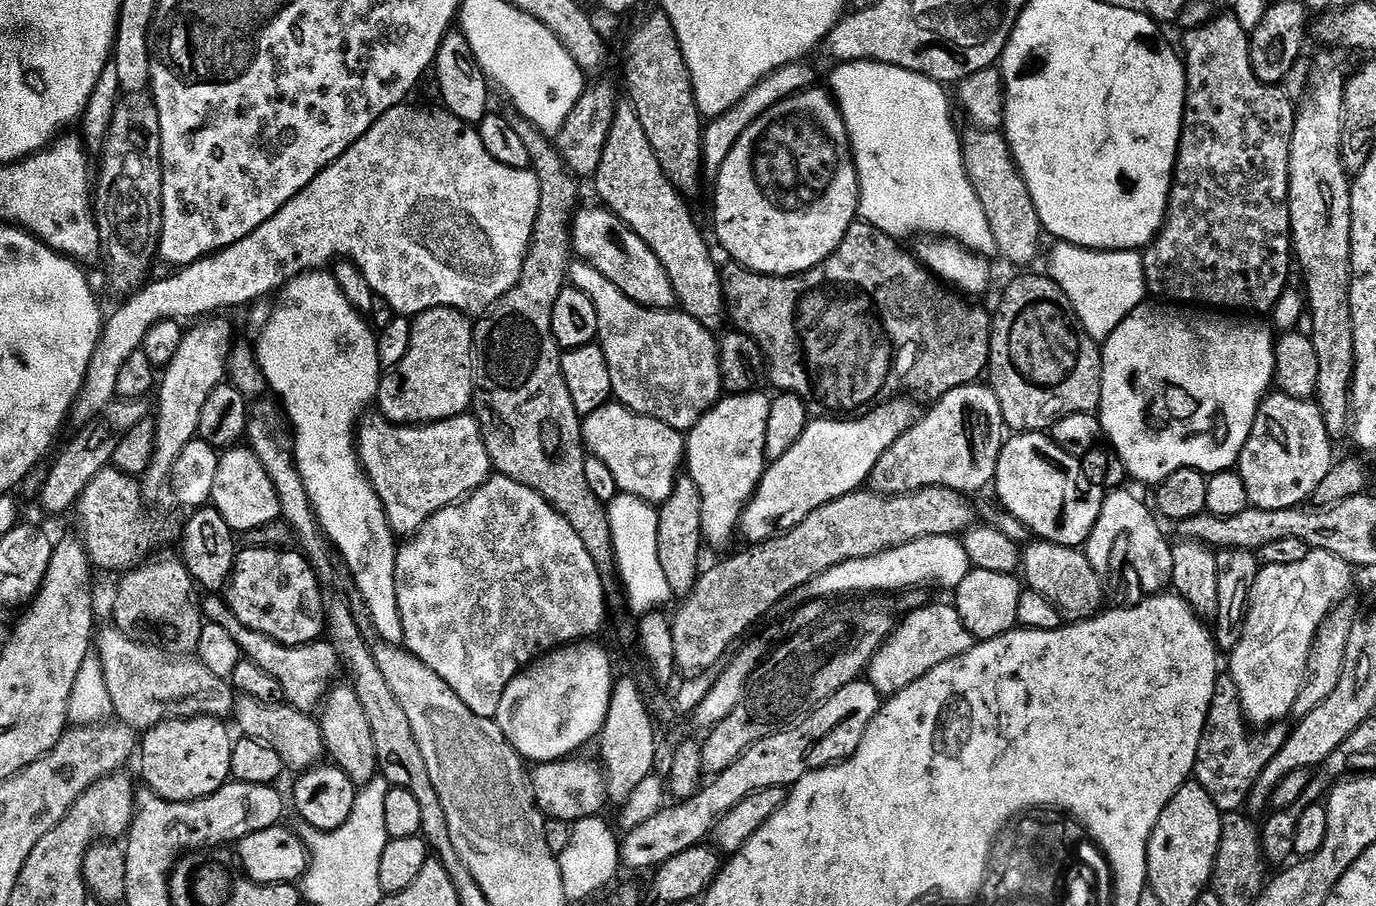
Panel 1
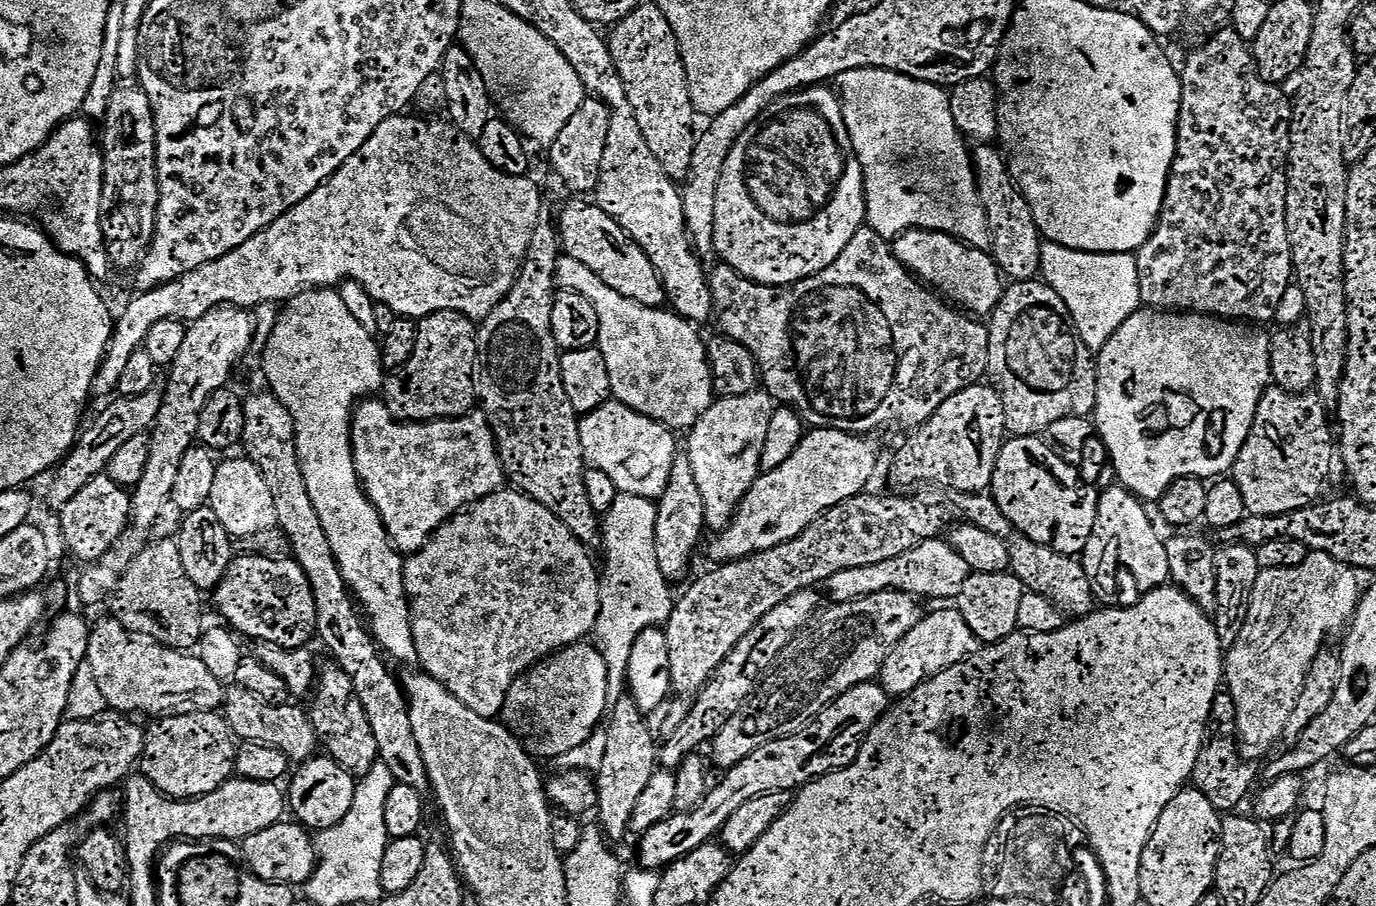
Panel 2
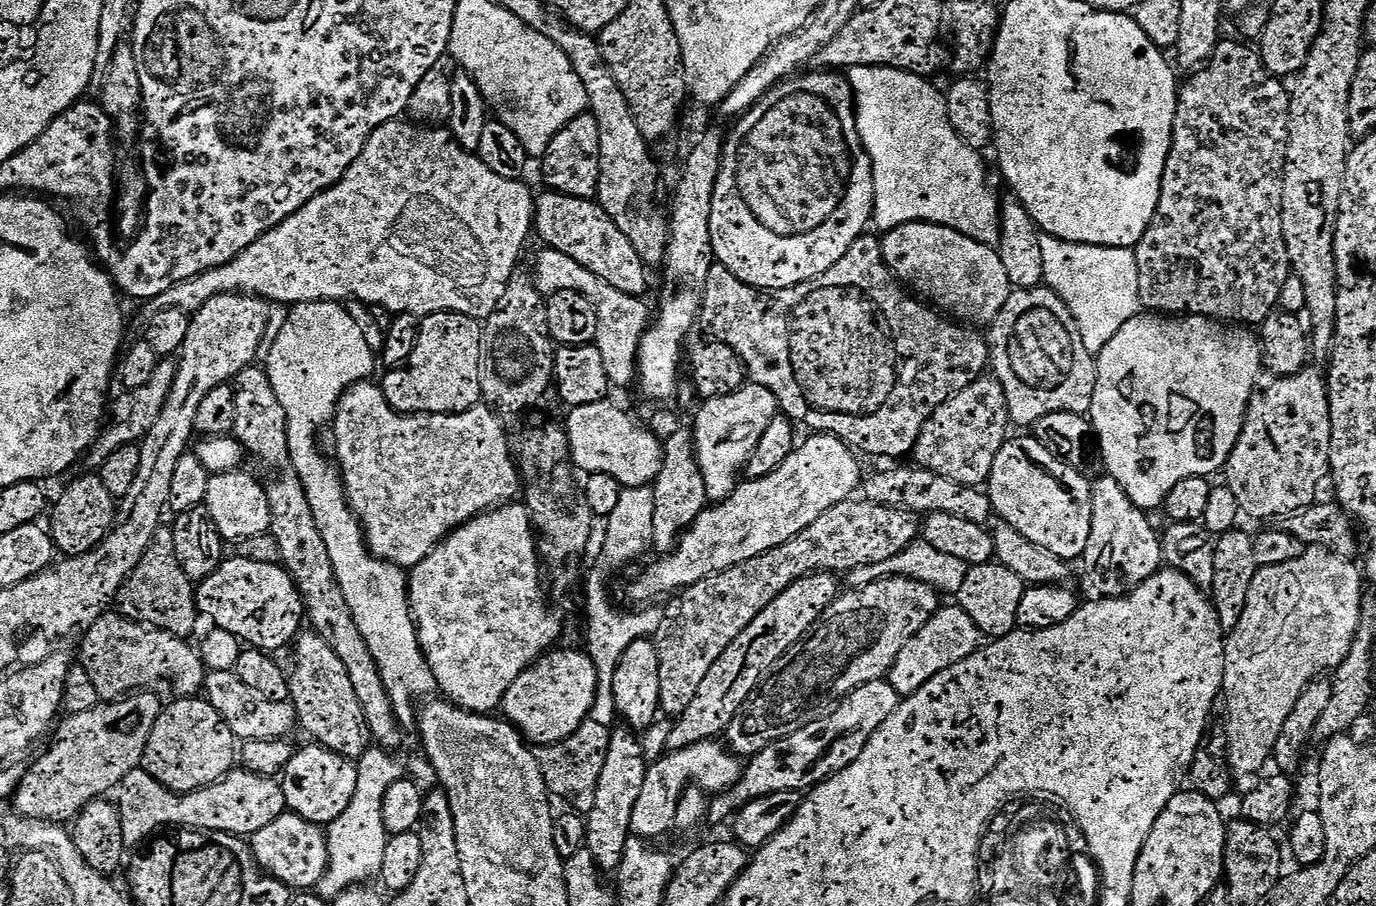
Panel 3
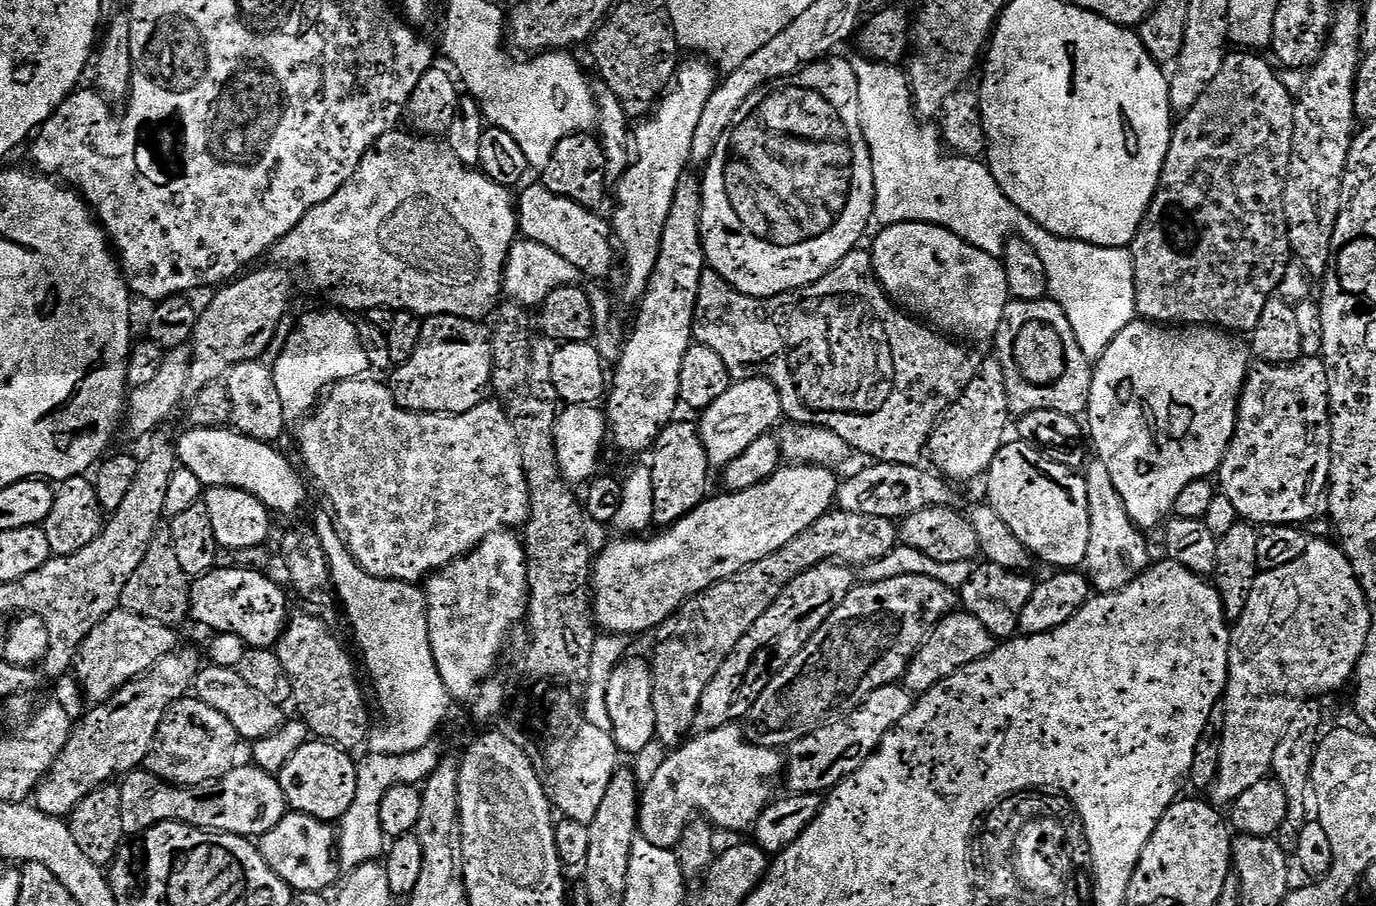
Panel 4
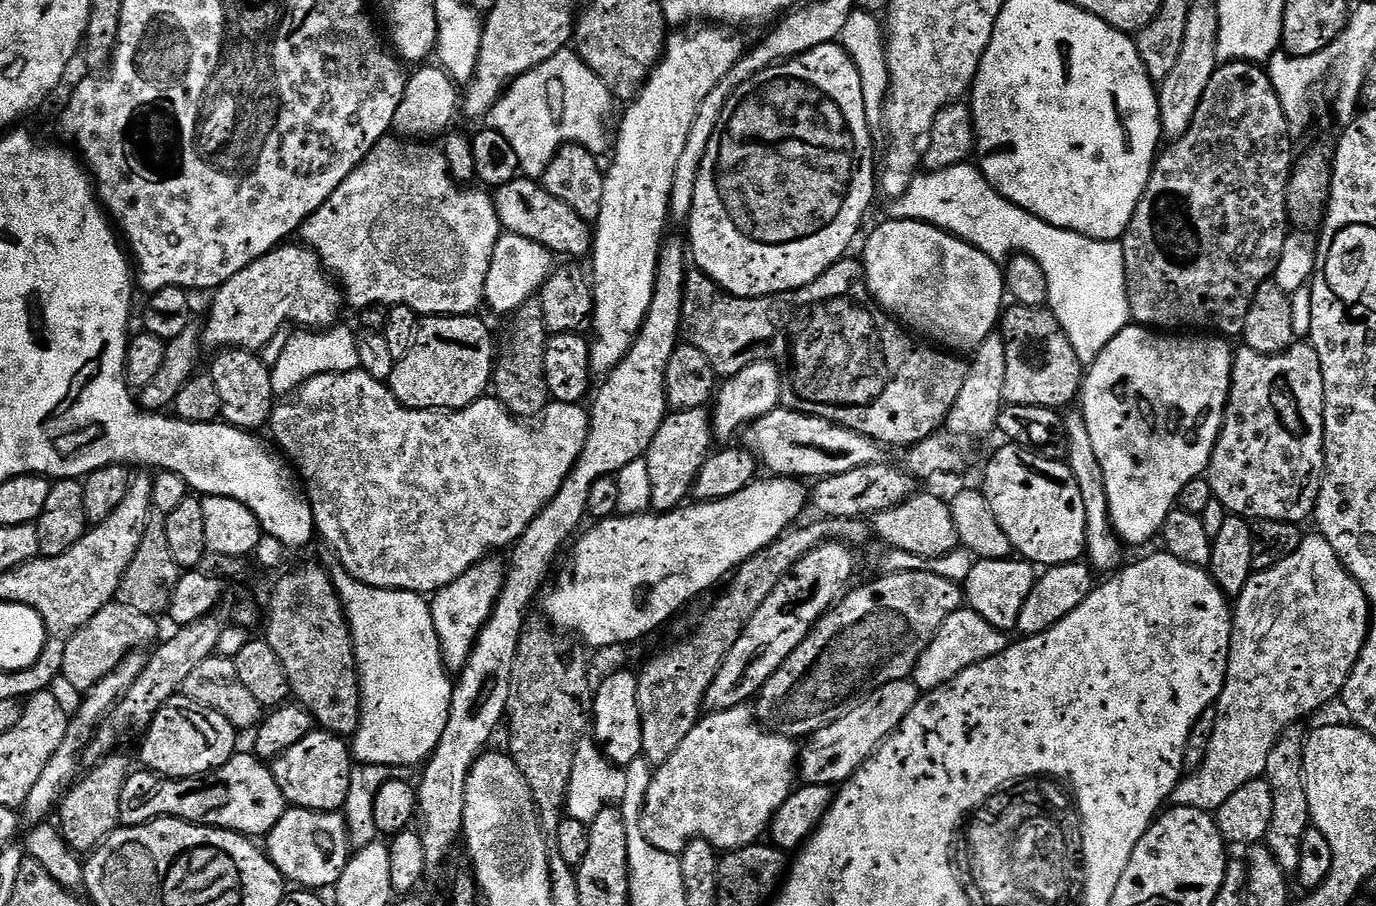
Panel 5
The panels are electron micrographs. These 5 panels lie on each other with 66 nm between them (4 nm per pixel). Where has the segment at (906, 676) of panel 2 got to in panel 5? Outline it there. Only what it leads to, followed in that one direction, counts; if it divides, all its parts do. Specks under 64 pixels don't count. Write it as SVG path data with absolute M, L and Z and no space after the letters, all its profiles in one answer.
M967 606L959 608L954 614L950 614L950 618L946 618L946 622L942 622L934 642L926 646L922 658L916 663L911 679L916 681L921 693L933 692L944 684L951 684L954 678L958 678L958 674L962 674L962 670L986 658L994 658L1002 654L1002 650L1006 650L1009 643L1009 637L994 626L990 626L986 618L982 618Z

